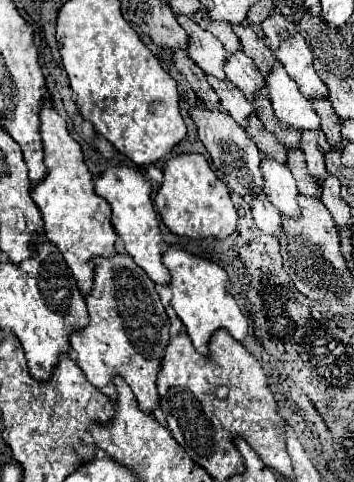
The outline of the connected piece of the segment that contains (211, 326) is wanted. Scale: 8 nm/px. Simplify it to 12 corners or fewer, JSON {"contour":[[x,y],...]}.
{"contour":[[170,246],[172,308],[200,354],[224,328],[242,342],[248,320],[214,262]]}

